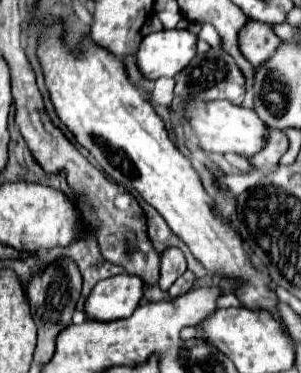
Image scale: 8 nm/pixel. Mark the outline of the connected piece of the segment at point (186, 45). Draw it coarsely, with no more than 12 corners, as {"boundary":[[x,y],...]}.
{"boundary":[[163,29],[143,37],[137,65],[155,81],[183,71],[197,35]]}

